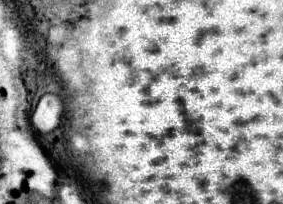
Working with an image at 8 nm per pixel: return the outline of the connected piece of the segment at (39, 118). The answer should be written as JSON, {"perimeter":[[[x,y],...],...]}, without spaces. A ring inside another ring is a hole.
{"perimeter":[[[46,93],[40,97],[36,109],[32,111],[32,125],[38,133],[50,133],[60,125],[62,99],[56,93]]]}

